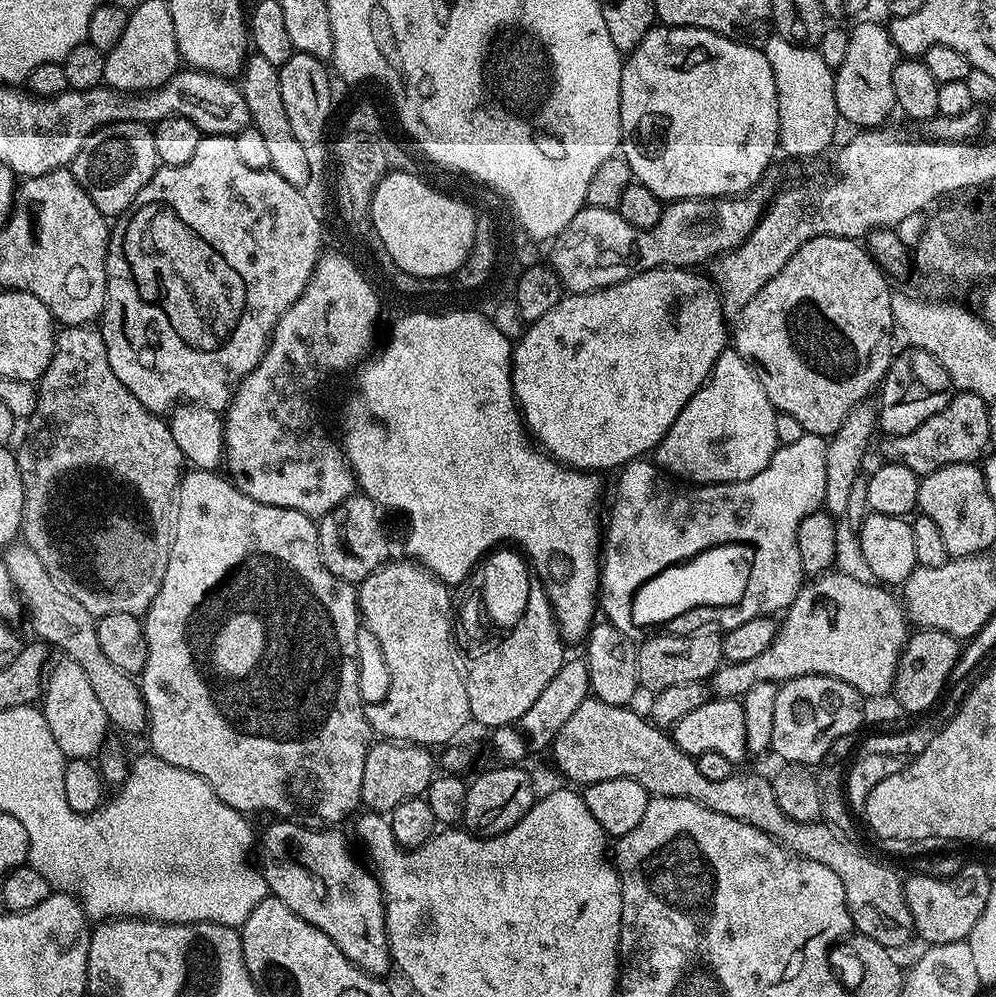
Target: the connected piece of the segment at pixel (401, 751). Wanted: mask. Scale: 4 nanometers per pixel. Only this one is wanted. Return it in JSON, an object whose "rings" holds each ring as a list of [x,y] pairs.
{"rings":[[[377,739],[366,754],[366,766],[362,766],[363,807],[388,814],[402,802],[423,797],[434,777],[432,756],[428,752],[431,751],[422,744]]]}

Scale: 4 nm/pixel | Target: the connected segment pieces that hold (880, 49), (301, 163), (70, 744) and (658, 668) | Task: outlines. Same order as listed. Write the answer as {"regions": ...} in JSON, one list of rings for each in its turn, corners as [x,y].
{"regions":[[[[860,24],[854,27],[848,34],[848,45],[846,46],[846,58],[842,61],[842,66],[835,69],[836,78],[836,110],[841,121],[849,120],[860,130],[876,130],[881,127],[880,124],[896,108],[896,99],[894,98],[894,66],[900,63],[902,54],[894,46],[890,38],[887,27],[881,24]]],[[[249,55],[242,70],[242,91],[246,98],[246,110],[250,110],[251,127],[262,134],[270,153],[271,169],[282,174],[286,182],[297,186],[308,183],[308,177],[314,167],[313,161],[308,161],[309,149],[298,138],[294,138],[294,130],[290,130],[290,117],[286,115],[286,106],[282,103],[282,78],[280,69],[274,62],[266,62],[266,58]]],[[[60,658],[53,668],[51,665],[42,693],[42,711],[50,726],[50,734],[54,734],[54,742],[58,742],[68,760],[95,757],[95,752],[99,753],[105,747],[104,739],[107,738],[108,732],[110,733],[106,710],[102,710],[102,705],[94,695],[94,689],[90,687],[90,682],[78,662]]],[[[717,633],[684,634],[652,634],[643,639],[637,647],[639,682],[644,690],[655,694],[670,686],[681,685],[685,682],[698,681],[703,683],[711,679],[723,663],[721,642],[723,637]]]]}

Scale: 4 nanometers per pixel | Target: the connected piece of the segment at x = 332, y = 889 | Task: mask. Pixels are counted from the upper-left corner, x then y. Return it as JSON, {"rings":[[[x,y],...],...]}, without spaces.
{"rings":[[[288,820],[270,825],[264,832],[264,841],[258,844],[264,881],[271,895],[286,902],[294,914],[329,936],[350,963],[358,965],[369,976],[383,977],[394,961],[388,945],[380,881],[352,857],[347,838],[328,828],[331,827],[311,832]]]}

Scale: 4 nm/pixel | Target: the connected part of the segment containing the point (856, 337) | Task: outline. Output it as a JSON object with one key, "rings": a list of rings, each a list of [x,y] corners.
{"rings":[[[819,236],[806,242],[806,246],[802,246],[798,250],[798,254],[794,254],[794,258],[790,258],[790,262],[786,262],[786,266],[782,266],[782,270],[778,274],[774,274],[774,278],[770,278],[770,282],[766,282],[766,286],[762,286],[762,290],[758,290],[758,294],[754,294],[754,298],[750,298],[748,305],[740,311],[739,316],[735,317],[736,332],[734,328],[730,336],[734,351],[743,360],[747,360],[758,373],[760,384],[766,390],[766,398],[770,398],[776,411],[791,414],[801,423],[805,433],[809,436],[831,438],[838,430],[838,426],[842,426],[842,422],[846,422],[846,416],[850,414],[850,410],[854,410],[856,404],[865,403],[869,399],[868,395],[871,392],[873,395],[883,384],[884,376],[888,373],[889,361],[883,360],[880,355],[884,352],[884,339],[887,338],[888,331],[893,331],[894,328],[891,314],[891,298],[894,288],[888,285],[889,277],[874,263],[868,254],[867,247],[860,245],[859,248],[856,244],[859,243],[847,236]]]}

